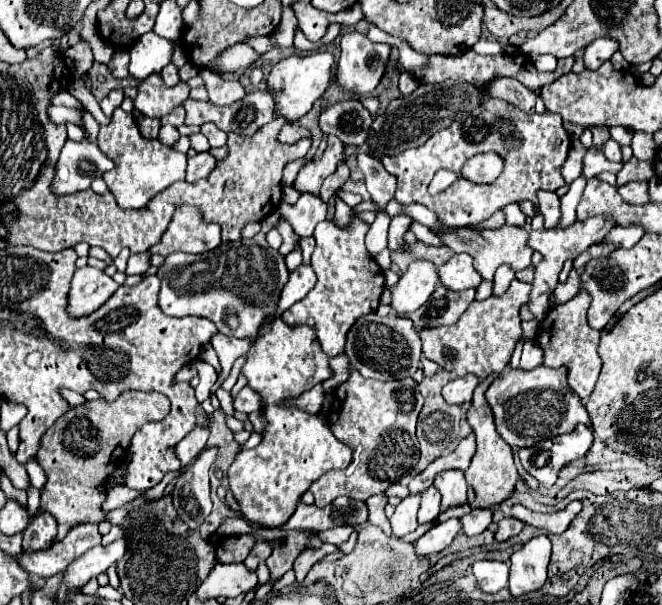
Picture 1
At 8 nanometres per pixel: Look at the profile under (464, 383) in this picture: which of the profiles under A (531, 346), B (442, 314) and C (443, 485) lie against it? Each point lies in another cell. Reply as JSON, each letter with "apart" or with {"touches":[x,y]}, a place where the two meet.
{"A":"apart","B":"apart","C":"apart"}

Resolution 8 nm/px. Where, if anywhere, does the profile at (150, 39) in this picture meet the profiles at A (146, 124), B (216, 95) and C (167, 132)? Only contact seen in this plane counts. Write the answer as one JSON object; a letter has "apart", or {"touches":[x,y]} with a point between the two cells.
{"A":"apart","B":"apart","C":"apart"}

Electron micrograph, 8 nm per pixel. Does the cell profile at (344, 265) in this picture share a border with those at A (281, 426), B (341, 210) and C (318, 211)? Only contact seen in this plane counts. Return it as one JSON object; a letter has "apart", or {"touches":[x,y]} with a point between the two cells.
{"A":{"touches":[312,330]},"B":{"touches":[343,228]},"C":{"touches":[316,225]}}

